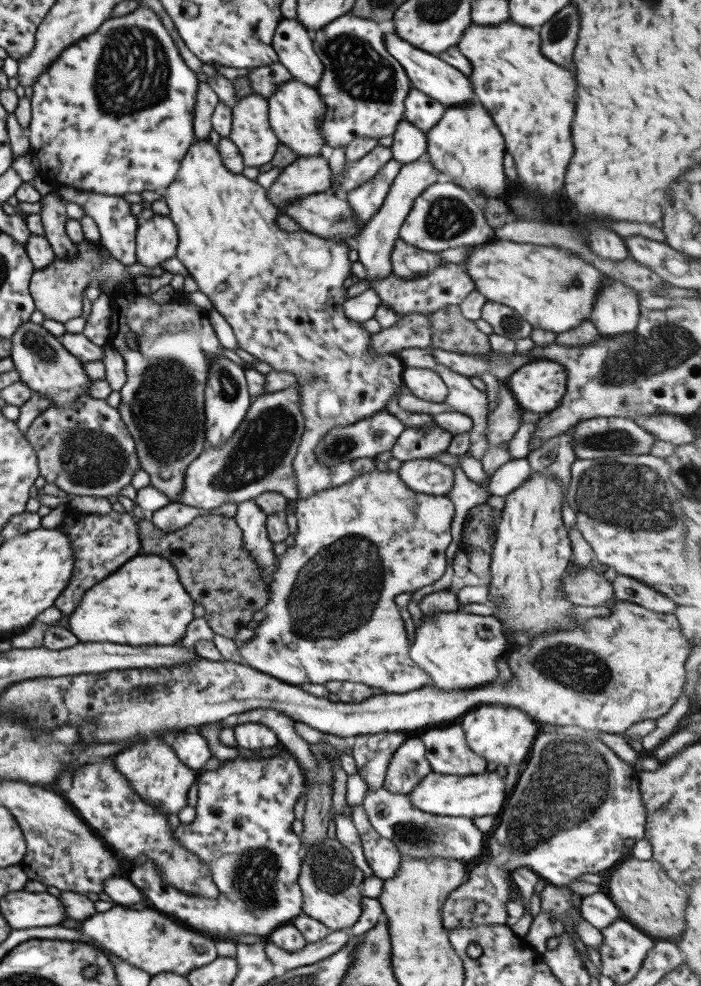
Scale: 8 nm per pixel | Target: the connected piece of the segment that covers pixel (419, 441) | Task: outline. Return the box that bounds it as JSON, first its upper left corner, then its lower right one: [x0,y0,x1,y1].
[392,425,453,462]

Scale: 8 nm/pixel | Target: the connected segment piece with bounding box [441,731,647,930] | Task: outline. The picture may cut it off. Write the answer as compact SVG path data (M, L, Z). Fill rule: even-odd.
M539 732L534 739L533 745L531 746L531 751L529 756L523 763L524 772L520 774L518 782L515 787L512 788L508 798L504 802L504 807L502 808L502 816L500 818L500 825L492 830L488 837L488 848L491 852L482 860L479 864L474 866L470 870L470 874L467 879L458 887L453 890L449 895L447 900L442 905L442 919L444 928L454 929L454 927L476 927L476 925L506 925L506 910L508 909L508 901L512 898L512 869L518 867L530 868L535 873L546 881L547 883L566 887L574 878L582 876L582 874L600 874L601 872L609 872L615 868L620 861L620 858L624 856L624 844L628 838L632 840L640 840L645 838L646 832L646 807L644 806L642 796L640 794L638 773L630 764L626 764L609 746L606 746L600 739L592 740L592 738L582 735L567 735L558 732ZM465 902L474 902L472 912L468 912Z

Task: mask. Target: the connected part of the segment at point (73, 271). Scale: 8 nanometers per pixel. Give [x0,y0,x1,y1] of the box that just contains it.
[29,240,164,324]

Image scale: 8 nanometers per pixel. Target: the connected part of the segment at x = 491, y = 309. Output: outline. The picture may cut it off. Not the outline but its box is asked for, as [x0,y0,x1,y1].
[481,301,533,340]

